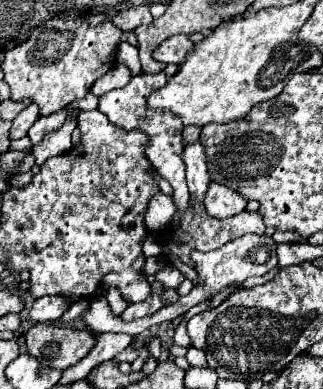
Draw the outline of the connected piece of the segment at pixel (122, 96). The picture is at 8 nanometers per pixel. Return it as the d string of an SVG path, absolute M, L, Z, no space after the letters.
M157 73L157 75L139 75L133 77L125 87L109 91L105 95L99 97L99 111L107 115L107 119L121 129L133 131L139 129L147 135L147 145L145 145L145 157L147 161L159 171L159 175L163 179L167 179L173 187L173 203L179 207L179 211L183 211L189 203L189 189L187 189L187 181L185 181L185 165L179 157L179 151L183 151L181 145L181 131L183 131L183 123L179 121L179 117L175 117L171 111L163 111L163 109L147 109L147 97L163 87L167 83L165 73Z

